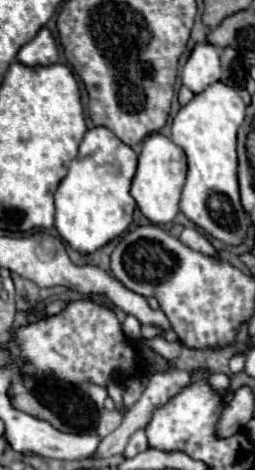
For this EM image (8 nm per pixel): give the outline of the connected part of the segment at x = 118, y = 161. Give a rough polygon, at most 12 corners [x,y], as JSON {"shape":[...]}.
{"shape":[[84,135],[54,193],[56,229],[92,253],[128,229],[136,153]]}

